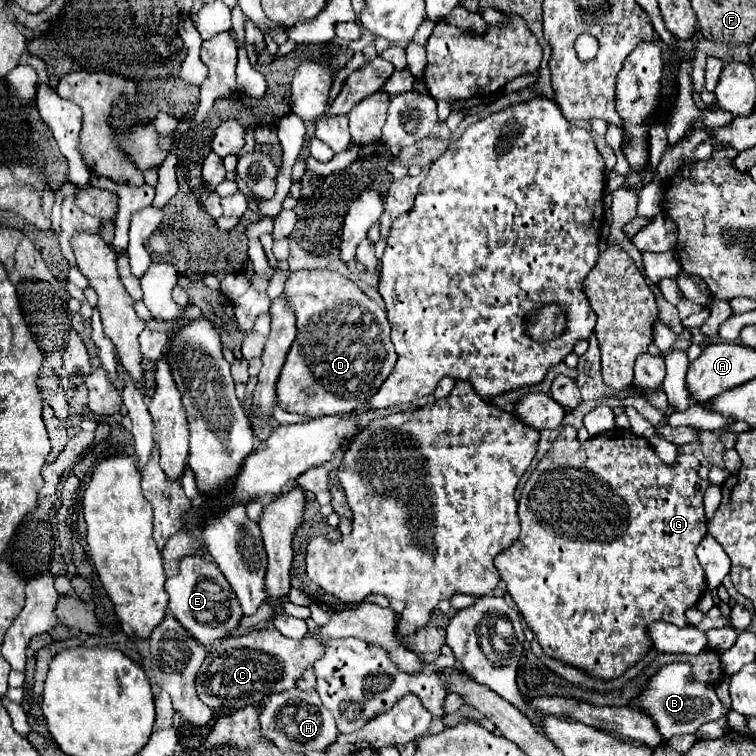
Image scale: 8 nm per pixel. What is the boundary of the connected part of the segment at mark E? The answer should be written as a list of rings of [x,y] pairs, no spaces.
[[[208,555],[182,559],[178,575],[168,577],[166,591],[170,595],[170,613],[202,647],[212,647],[218,641],[230,637],[244,617],[236,593]]]

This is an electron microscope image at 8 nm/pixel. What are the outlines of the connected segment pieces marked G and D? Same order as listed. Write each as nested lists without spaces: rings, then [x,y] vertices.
[[[566,425],[560,435],[554,439],[552,449],[546,453],[546,457],[536,465],[534,473],[530,475],[530,481],[522,487],[522,495],[518,501],[518,519],[520,519],[520,537],[512,543],[506,551],[502,551],[494,565],[506,583],[506,589],[514,603],[518,605],[518,611],[522,613],[526,625],[536,635],[538,643],[542,645],[544,653],[552,659],[558,659],[566,665],[572,665],[576,669],[582,669],[586,675],[602,681],[612,681],[616,677],[622,677],[630,667],[634,667],[650,649],[652,639],[648,637],[648,627],[656,621],[666,621],[678,627],[690,625],[686,621],[686,609],[694,607],[700,599],[700,595],[706,591],[704,581],[704,569],[700,569],[700,563],[696,561],[696,547],[700,545],[702,537],[706,535],[706,515],[702,497],[710,481],[698,477],[700,461],[694,455],[678,455],[674,465],[666,465],[656,451],[648,445],[644,437],[632,435],[632,439],[626,437],[612,437],[612,435],[598,435],[588,439],[586,443],[576,441],[576,429]]]
[[[326,269],[292,273],[284,295],[288,297],[288,307],[296,313],[298,335],[276,385],[280,405],[304,417],[360,411],[396,363],[386,311],[350,279]]]

